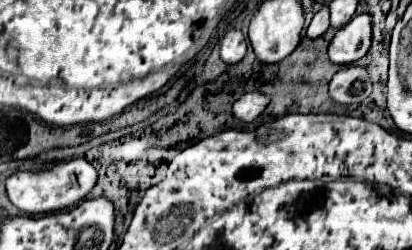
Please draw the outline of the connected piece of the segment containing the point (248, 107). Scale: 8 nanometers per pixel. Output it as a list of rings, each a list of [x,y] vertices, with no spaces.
[[[247,92],[233,104],[233,114],[235,114],[235,118],[239,118],[243,122],[253,122],[267,108],[269,102],[271,102],[271,98],[267,94]]]

